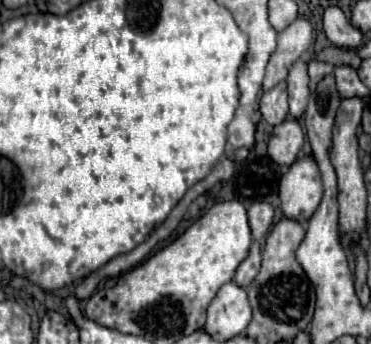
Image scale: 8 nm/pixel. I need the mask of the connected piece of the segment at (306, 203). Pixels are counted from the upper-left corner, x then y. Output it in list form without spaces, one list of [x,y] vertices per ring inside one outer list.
[[[301,156],[289,170],[281,176],[279,198],[281,210],[291,220],[307,222],[321,202],[323,184],[321,172],[313,156]]]

